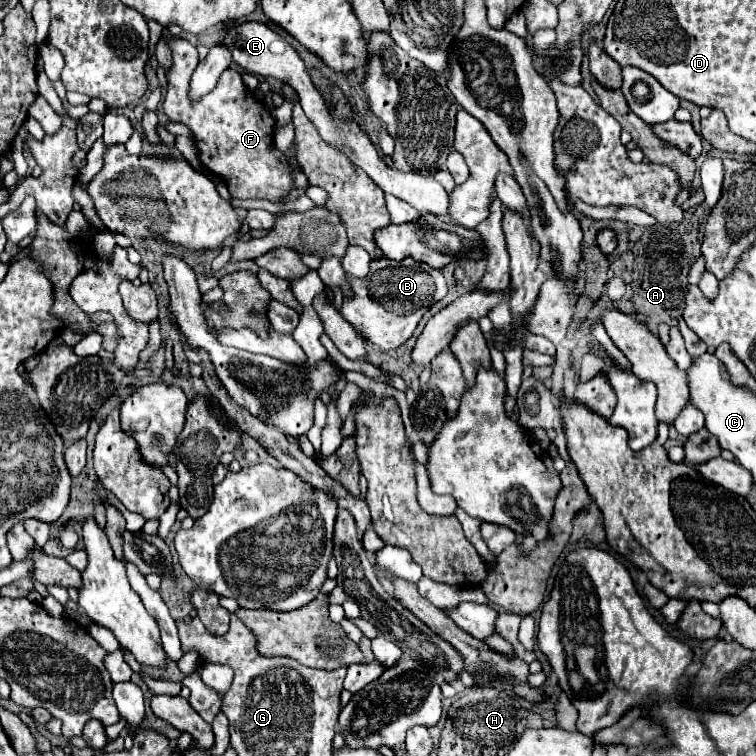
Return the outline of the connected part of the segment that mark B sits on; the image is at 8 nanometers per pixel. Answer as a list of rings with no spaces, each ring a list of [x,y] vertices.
[[[377,259],[371,261],[369,277],[357,279],[347,275],[347,279],[351,279],[351,287],[355,287],[355,299],[345,299],[341,313],[357,333],[383,351],[401,347],[413,335],[425,311],[447,295],[443,273],[413,259]]]

